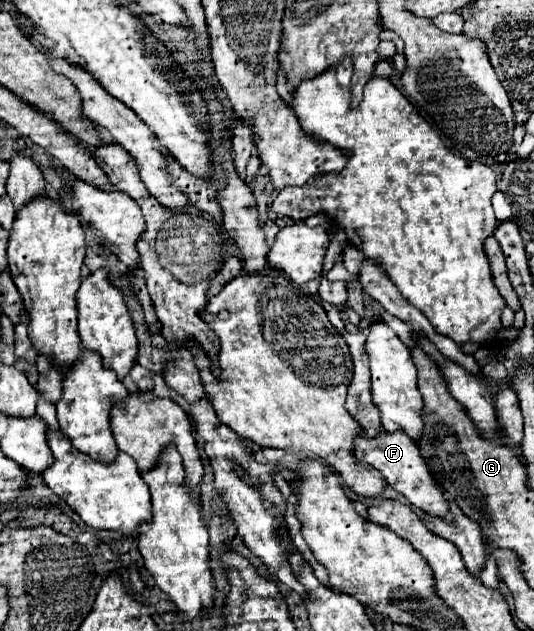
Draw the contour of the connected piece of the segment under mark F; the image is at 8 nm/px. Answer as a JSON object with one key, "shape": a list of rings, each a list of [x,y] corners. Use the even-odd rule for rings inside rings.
{"shape":[[[398,429],[394,433],[380,431],[374,437],[368,437],[366,433],[360,433],[360,435],[354,437],[354,449],[356,449],[356,457],[360,461],[366,461],[374,469],[378,469],[384,475],[384,479],[398,493],[402,493],[416,509],[422,509],[424,513],[438,515],[438,517],[444,517],[446,521],[452,521],[452,515],[450,515],[448,505],[446,505],[446,499],[440,493],[440,489],[434,485],[434,481],[430,477],[430,471],[426,469],[426,463],[422,461],[420,453],[418,453],[416,443],[402,429]]]}

